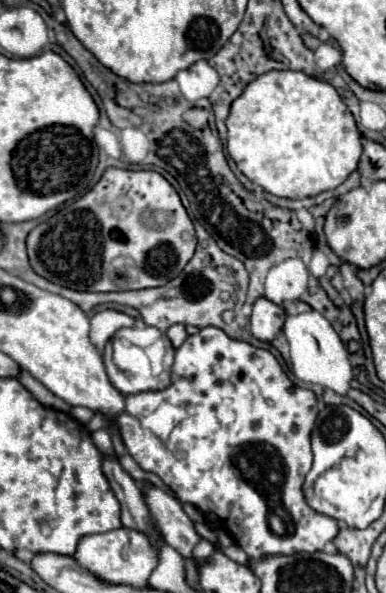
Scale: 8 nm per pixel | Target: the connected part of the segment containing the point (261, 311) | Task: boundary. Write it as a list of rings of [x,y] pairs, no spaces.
[[[260,297],[252,307],[252,317],[250,317],[252,335],[260,341],[272,341],[282,331],[284,319],[286,319],[284,307],[274,305],[272,301]]]

